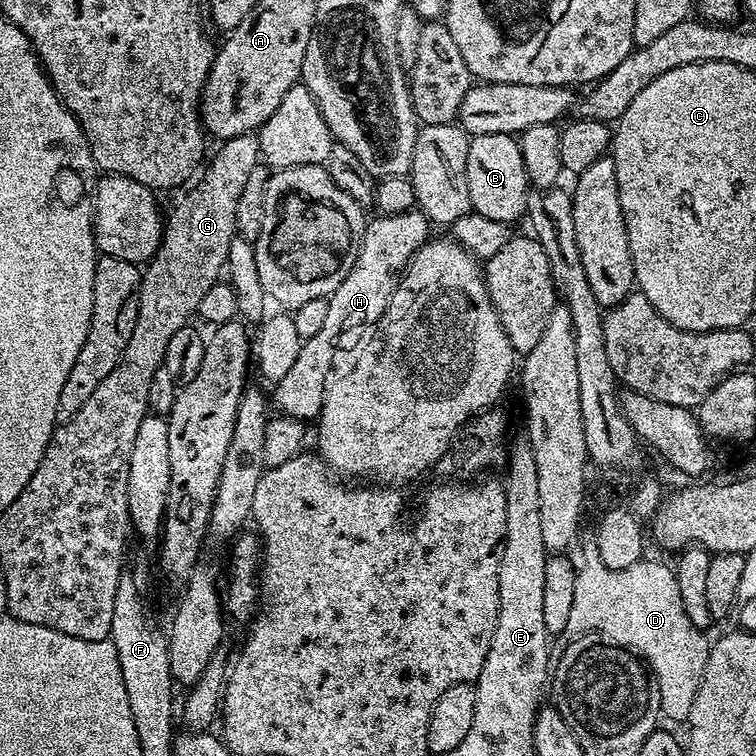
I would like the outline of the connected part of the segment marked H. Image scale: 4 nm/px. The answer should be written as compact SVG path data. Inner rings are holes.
M418 210L403 212L397 216L377 215L377 220L367 225L364 241L360 247L350 274L327 297L330 311L326 317L326 326L314 334L314 338L304 341L302 350L286 378L275 381L276 393L270 400L277 413L290 416L301 422L315 421L322 410L324 391L328 381L328 372L332 369L334 358L345 348L355 348L363 344L366 337L380 323L386 306L394 294L396 285L412 255L429 239L430 221Z

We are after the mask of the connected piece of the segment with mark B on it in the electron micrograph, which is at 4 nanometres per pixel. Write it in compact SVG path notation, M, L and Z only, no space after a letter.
M506 134L471 137L466 154L466 186L470 189L473 212L482 214L482 218L494 218L494 222L515 225L515 220L527 213L530 195L519 139Z

